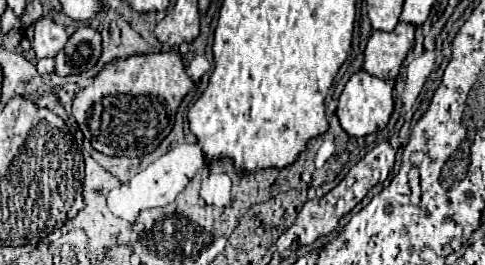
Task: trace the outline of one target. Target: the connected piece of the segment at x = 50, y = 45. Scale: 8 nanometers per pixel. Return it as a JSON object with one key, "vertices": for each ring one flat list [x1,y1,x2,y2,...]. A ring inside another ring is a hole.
{"vertices":[[39,18,33,26,33,50,37,58,55,56,59,50,63,50,67,38,65,28,55,24,51,18]]}

